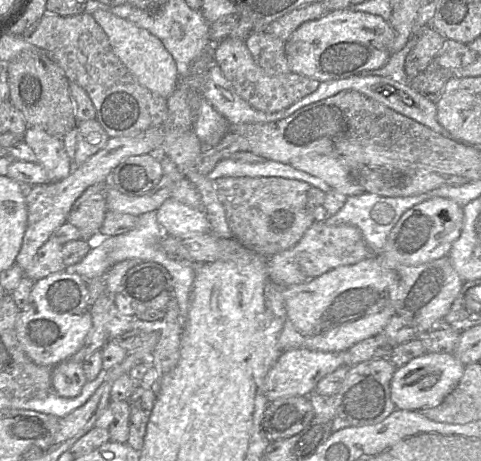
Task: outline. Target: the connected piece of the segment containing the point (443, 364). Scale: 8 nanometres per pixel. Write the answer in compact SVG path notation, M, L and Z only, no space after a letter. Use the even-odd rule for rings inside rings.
M428 353L396 369L390 383L391 399L397 409L420 410L438 406L456 387L465 365L453 353Z

